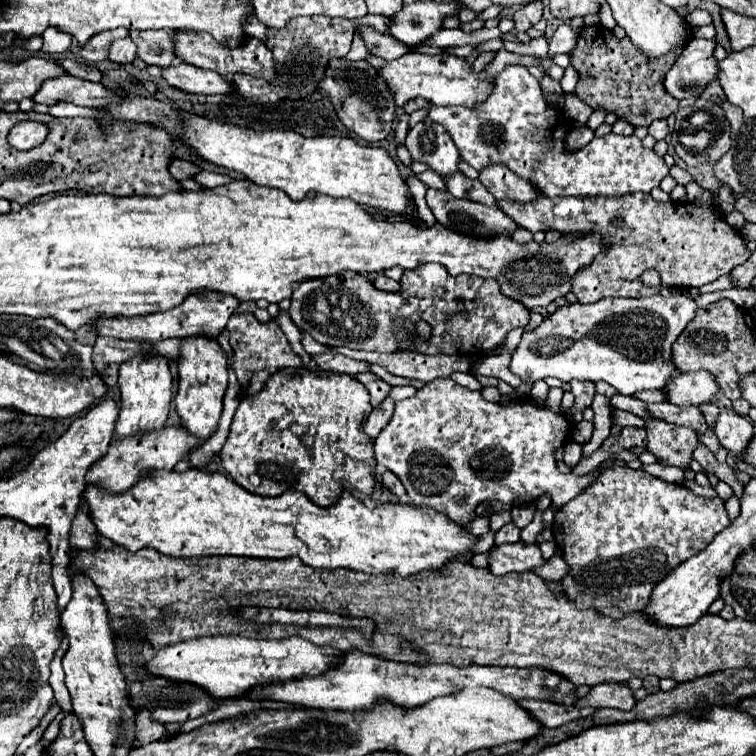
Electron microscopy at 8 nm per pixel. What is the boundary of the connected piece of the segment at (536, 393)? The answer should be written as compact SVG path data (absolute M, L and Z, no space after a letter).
M537 380L531 390L531 398L539 405L543 405L547 399L550 387L545 384L545 380Z

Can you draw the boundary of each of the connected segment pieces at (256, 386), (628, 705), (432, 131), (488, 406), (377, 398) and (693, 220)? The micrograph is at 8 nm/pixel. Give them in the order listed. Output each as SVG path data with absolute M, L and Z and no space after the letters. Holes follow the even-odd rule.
M233 314L227 324L227 332L229 332L229 344L233 348L233 370L237 374L237 380L245 396L257 394L265 386L267 378L279 372L281 368L301 366L301 358L291 350L285 334L281 332L275 320L261 324L253 314Z
M607 682L607 684L597 684L589 690L585 698L579 698L575 702L577 708L617 708L617 710L631 710L635 706L633 692L627 684L619 682Z
M429 120L415 124L407 134L405 146L415 162L429 164L429 168L441 176L457 172L461 156L449 132L441 124Z
M441 378L425 384L413 398L395 402L395 412L389 424L375 438L375 456L379 464L399 476L411 504L433 508L457 524L467 524L475 518L475 508L485 500L521 506L533 504L543 494L549 494L553 506L563 506L583 494L605 469L594 470L585 476L577 476L572 471L559 472L553 454L559 446L563 446L563 442L567 442L571 428L573 426L563 414L537 408L529 398L501 406L483 400L481 392L467 390L451 378Z
M361 372L361 374L357 374L355 378L369 390L369 394L371 394L371 404L373 404L373 406L381 404L381 400L383 400L383 398L389 394L389 390L391 390L391 386L389 386L387 382L383 382L379 376L375 376L375 374L371 374L371 372Z
M645 192L613 196L613 198L535 198L529 202L517 200L497 200L499 210L503 210L517 226L529 232L547 232L549 228L561 234L585 234L599 232L603 240L609 242L609 250L593 260L589 268L583 268L573 278L573 294L581 304L593 304L601 298L641 298L653 296L659 288L649 288L641 282L641 274L655 268L661 276L663 286L689 288L705 286L715 282L719 276L729 274L735 266L749 260L741 234L731 228L715 208L697 206L693 202L657 202ZM613 220L623 220L623 226L613 224Z

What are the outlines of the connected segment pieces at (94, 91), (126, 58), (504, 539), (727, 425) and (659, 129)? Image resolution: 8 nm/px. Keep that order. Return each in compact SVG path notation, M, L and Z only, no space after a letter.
M57 76L45 80L45 84L41 84L41 88L33 94L31 100L35 104L47 104L47 106L53 106L57 102L71 102L77 106L103 108L119 98L103 84L87 82L73 76Z
M123 38L113 42L111 50L109 50L109 60L113 64L133 64L133 60L137 58L137 48L133 44L133 40Z
M513 522L505 524L499 532L495 532L495 544L497 546L499 544L507 544L507 542L517 542L517 540L521 540L519 538L519 528Z
M721 410L717 420L715 420L715 424L713 424L713 432L719 438L719 444L725 450L731 450L739 458L743 448L745 448L745 444L753 438L755 428L747 418L739 416L737 412Z
M657 120L657 122L653 122L653 124L649 126L649 134L651 134L655 140L663 140L663 138L667 138L667 134L669 134L667 122L665 122L665 120Z

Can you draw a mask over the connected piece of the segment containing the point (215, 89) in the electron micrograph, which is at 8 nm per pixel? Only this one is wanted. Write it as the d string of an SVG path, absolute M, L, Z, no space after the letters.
M175 62L163 68L163 78L169 86L187 94L229 94L231 84L217 72L205 72L185 62Z

